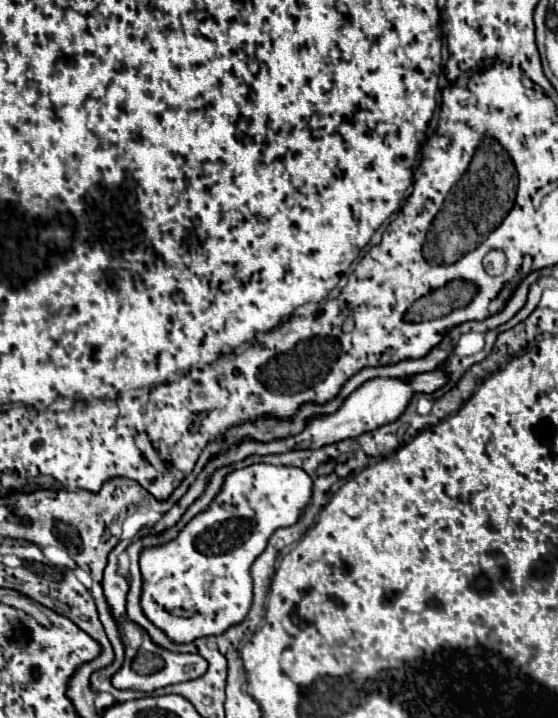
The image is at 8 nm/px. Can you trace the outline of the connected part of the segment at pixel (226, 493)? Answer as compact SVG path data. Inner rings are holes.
M260 462L230 472L222 482L222 490L210 502L210 506L204 512L196 514L174 540L144 548L140 552L140 572L144 578L140 606L146 618L176 644L188 644L202 636L216 636L230 626L240 624L252 604L252 562L264 552L266 542L274 530L298 522L304 506L310 502L310 496L312 478L300 468Z

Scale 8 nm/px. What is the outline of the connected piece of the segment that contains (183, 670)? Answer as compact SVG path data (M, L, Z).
M146 634L142 636L142 644L138 650L132 646L126 646L126 660L122 668L112 676L112 686L120 690L140 690L140 692L152 692L156 688L164 688L168 684L188 682L192 678L200 678L204 670L208 668L208 662L200 658L198 654L172 654L168 650L160 650Z

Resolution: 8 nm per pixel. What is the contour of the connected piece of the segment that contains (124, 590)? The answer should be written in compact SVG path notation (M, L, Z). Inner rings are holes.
M120 540L118 546L108 554L108 564L104 568L104 578L102 578L102 588L106 602L110 606L110 612L114 620L120 622L120 618L126 616L126 594L128 594L128 580L116 574L116 564L118 564L118 554L126 550L130 540Z

